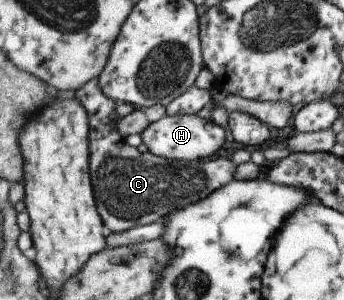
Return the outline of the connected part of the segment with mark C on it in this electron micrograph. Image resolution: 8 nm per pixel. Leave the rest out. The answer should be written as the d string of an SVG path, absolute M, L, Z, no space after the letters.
M97 79L85 82L74 91L73 97L80 101L87 116L89 179L91 180L94 206L106 232L119 233L132 227L160 222L167 212L192 204L197 199L208 196L217 188L233 180L232 174L235 165L230 161L230 157L220 156L214 160L171 161L148 152L140 153L137 149L132 148L122 140L119 132L115 130L117 115L114 113L114 108L117 103L102 94Z

